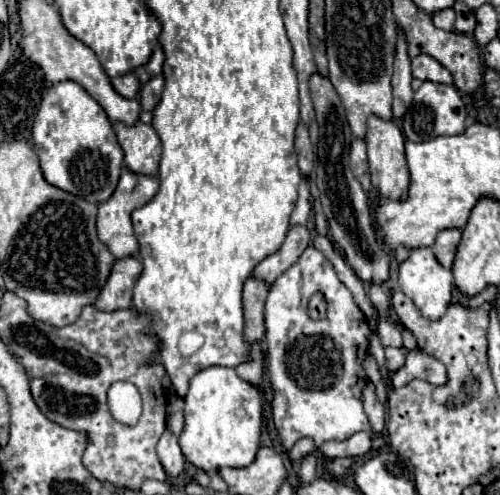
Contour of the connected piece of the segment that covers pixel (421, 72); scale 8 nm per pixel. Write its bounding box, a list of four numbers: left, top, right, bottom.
[411,55,453,85]

